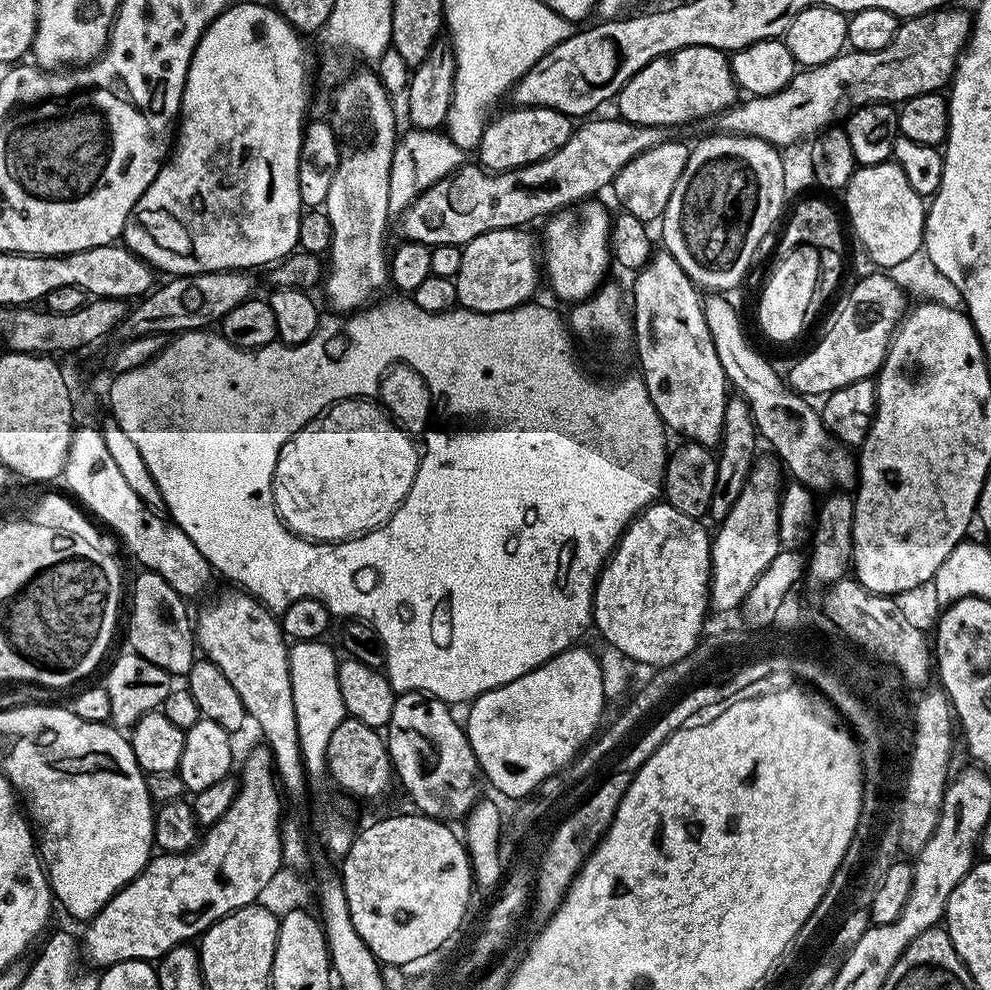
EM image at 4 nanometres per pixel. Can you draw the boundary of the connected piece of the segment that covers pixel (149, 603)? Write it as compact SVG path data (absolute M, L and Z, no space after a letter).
M144 570L132 584L132 617L128 620L128 640L131 651L146 662L162 666L174 678L187 677L188 671L198 659L198 645L194 631L194 620L188 617L185 597L175 590L158 574Z

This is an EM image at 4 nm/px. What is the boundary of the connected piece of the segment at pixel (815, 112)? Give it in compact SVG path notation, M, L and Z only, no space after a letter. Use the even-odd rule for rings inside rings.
M951 6L921 16L909 16L882 50L845 51L817 68L797 71L796 77L774 94L741 99L720 113L719 131L765 140L777 149L785 150L799 140L807 141L833 127L867 104L892 104L918 94L940 92L943 84L945 87L956 73L956 63L972 35L972 22L969 13L967 16Z

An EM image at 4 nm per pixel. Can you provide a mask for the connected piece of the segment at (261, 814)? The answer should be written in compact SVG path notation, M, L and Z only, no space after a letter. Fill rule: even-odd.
M259 746L239 769L236 797L230 810L226 810L222 818L210 825L201 835L196 847L178 854L166 852L153 855L147 866L130 883L122 886L122 890L118 890L118 894L114 894L114 898L110 898L110 902L106 902L102 910L98 910L93 920L87 921L85 928L88 929L84 932L84 940L82 936L83 959L97 964L92 966L100 970L127 960L159 962L170 949L195 941L216 920L245 908L247 904L257 903L270 878L283 865L280 796L282 797L282 792L278 787L272 753L267 747Z

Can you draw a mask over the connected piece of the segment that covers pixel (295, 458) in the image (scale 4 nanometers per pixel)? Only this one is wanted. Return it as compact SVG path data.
M353 398L350 400L340 400L333 404L331 408L315 416L306 426L295 429L292 436L280 448L280 453L274 456L274 474L272 475L272 497L276 503L276 513L280 515L284 525L291 532L298 536L303 536L306 540L317 542L339 542L350 540L357 536L363 536L366 532L373 532L376 528L382 527L387 520L398 510L398 506L406 498L410 486L414 482L414 474L418 470L422 459L421 453L416 453L416 444L409 433L400 429L400 425L388 415L387 411L379 403L368 398Z

